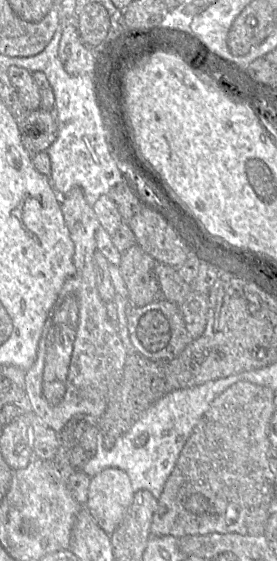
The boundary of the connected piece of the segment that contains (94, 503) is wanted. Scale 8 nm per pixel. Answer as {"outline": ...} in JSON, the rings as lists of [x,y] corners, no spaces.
{"outline":[[[106,468],[91,478],[85,506],[98,526],[111,535],[123,520],[134,494],[125,471]]]}

